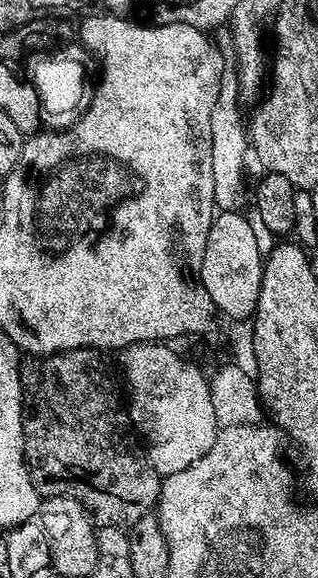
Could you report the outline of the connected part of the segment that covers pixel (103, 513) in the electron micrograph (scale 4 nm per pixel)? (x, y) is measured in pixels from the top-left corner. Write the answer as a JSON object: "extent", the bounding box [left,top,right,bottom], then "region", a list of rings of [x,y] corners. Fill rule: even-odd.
{"extent":[20,348,161,529],"region":[[[74,348],[70,352],[57,352],[55,356],[42,356],[39,358],[28,358],[23,361],[20,369],[20,385],[24,388],[24,458],[30,462],[32,479],[37,485],[49,484],[52,488],[68,488],[72,484],[72,492],[80,499],[79,503],[87,508],[89,516],[101,528],[122,528],[127,529],[138,518],[149,515],[157,507],[160,499],[161,475],[152,468],[145,449],[134,431],[134,425],[128,419],[125,401],[122,399],[122,392],[116,389],[112,381],[112,372],[108,364],[103,360],[101,353],[94,348]]]}

